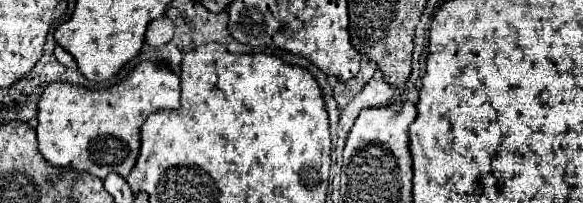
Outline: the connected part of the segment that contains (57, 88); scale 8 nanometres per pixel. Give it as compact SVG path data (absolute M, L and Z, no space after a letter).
M145 60L115 86L101 92L77 92L73 84L49 84L39 100L39 150L53 166L91 172L105 178L111 172L127 176L139 156L139 130L151 112L179 106L179 76L165 64Z

